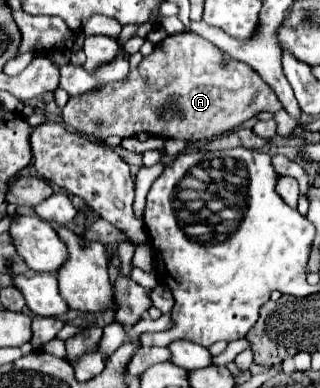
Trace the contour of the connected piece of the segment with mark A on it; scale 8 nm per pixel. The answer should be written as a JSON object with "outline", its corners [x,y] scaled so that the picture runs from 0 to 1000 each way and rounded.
{"outline":[[[575,80],[556,90],[525,90],[506,111],[481,121],[469,142],[444,152],[444,162],[406,183],[406,198],[381,204],[381,214],[338,214],[319,235],[275,235],[269,245],[219,250],[194,281],[194,307],[225,332],[263,348],[288,348],[300,358],[325,358],[338,348],[369,353],[419,353],[444,338],[513,353],[513,358],[569,358],[581,369],[619,363],[663,363],[681,348],[756,322],[763,312],[800,302],[819,286],[850,286],[866,314],[866,345],[875,351],[913,348],[928,317],[884,284],[869,265],[869,250],[844,229],[819,198],[756,157],[700,157],[700,137],[663,116],[656,106],[631,101],[600,80]]]}

